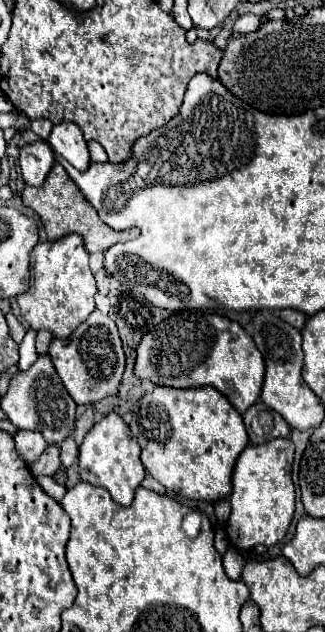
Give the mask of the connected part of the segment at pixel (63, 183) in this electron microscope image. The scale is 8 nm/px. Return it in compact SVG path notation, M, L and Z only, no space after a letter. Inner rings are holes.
M55 163L45 179L45 183L41 187L31 187L31 185L25 185L25 189L21 191L21 199L25 203L25 207L33 209L43 227L45 227L45 233L47 237L53 241L53 239L61 239L63 235L67 233L77 233L83 237L85 241L85 249L87 253L95 253L95 251L105 251L107 247L115 245L115 243L121 243L121 241L129 241L129 239L135 239L139 235L139 231L135 229L127 229L127 231L113 231L113 229L107 229L107 225L99 219L97 211L85 201L83 193L77 189L77 185L69 179L67 171Z

